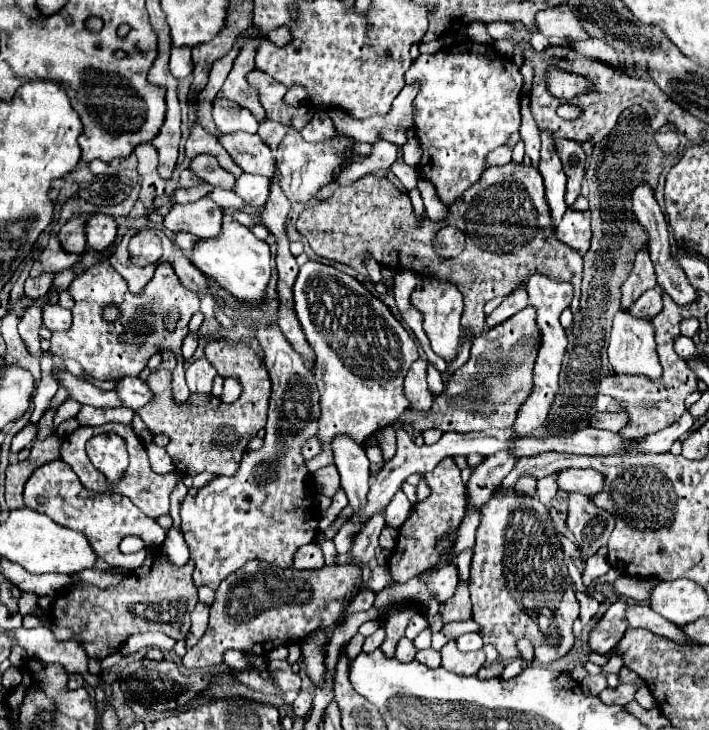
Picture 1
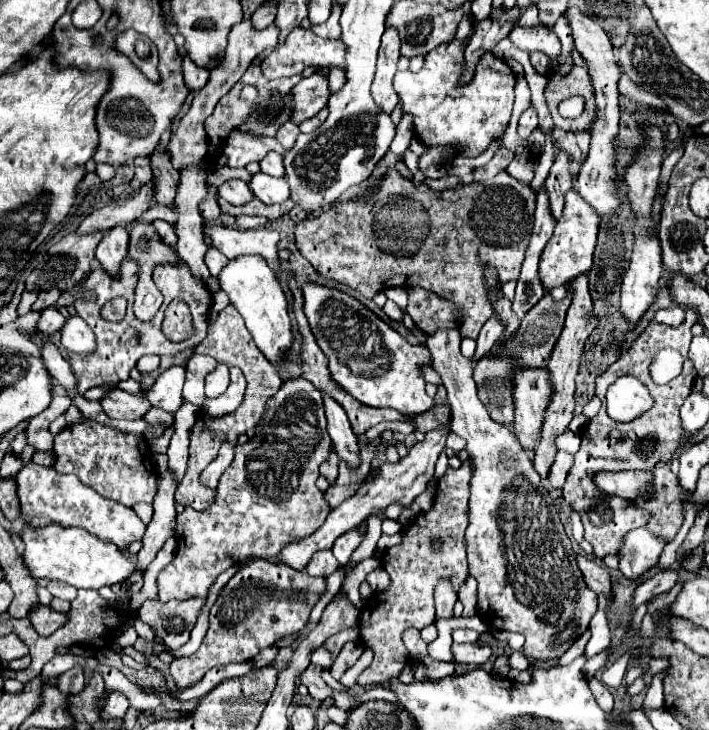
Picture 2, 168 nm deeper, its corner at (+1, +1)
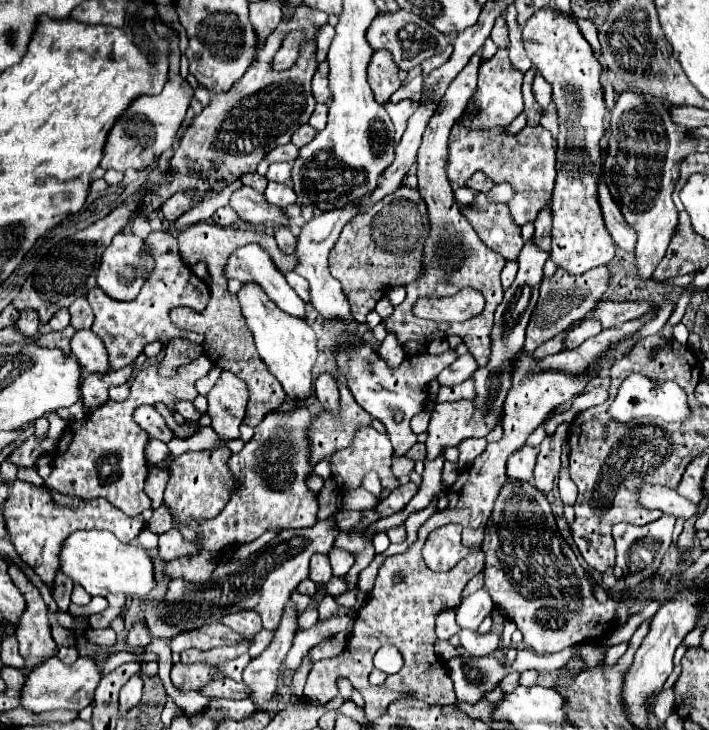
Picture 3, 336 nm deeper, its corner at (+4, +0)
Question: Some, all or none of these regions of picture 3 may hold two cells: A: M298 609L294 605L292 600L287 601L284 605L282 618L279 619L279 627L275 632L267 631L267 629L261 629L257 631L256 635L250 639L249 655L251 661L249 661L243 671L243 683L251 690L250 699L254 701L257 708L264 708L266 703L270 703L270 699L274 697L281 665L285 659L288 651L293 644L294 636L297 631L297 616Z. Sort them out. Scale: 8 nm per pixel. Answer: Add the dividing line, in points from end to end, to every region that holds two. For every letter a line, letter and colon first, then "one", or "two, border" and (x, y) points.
A: two, border (274, 632), (269, 645), (257, 656), (251, 658)

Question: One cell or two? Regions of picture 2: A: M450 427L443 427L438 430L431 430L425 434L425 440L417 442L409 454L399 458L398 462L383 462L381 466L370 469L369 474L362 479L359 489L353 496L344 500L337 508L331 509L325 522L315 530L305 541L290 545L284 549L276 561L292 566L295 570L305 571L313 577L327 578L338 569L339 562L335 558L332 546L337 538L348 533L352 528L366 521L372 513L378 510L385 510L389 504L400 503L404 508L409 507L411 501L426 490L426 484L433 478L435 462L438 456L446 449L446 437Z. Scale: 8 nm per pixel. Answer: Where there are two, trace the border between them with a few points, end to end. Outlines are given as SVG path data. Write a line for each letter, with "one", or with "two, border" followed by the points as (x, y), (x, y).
A: two, border (331, 549), (319, 549), (308, 560), (303, 568), (304, 570)

